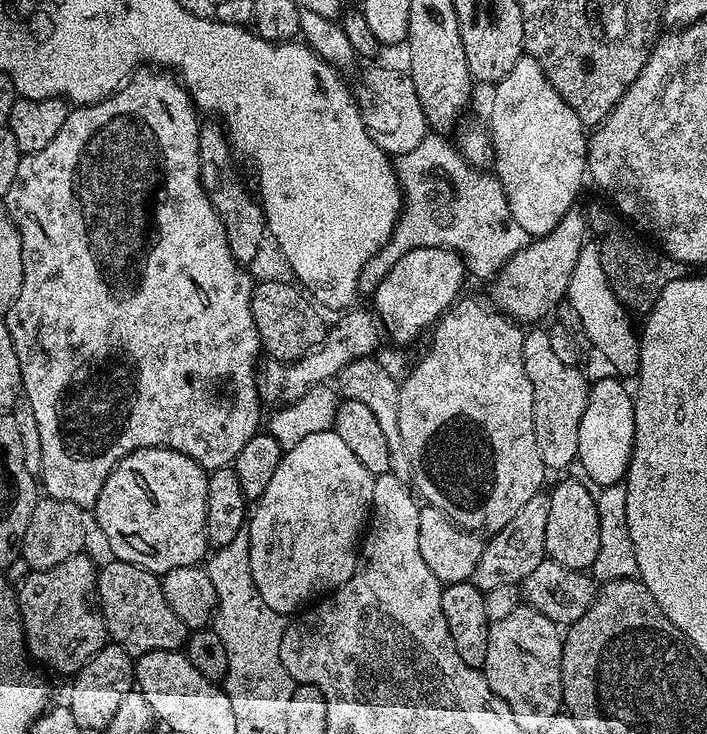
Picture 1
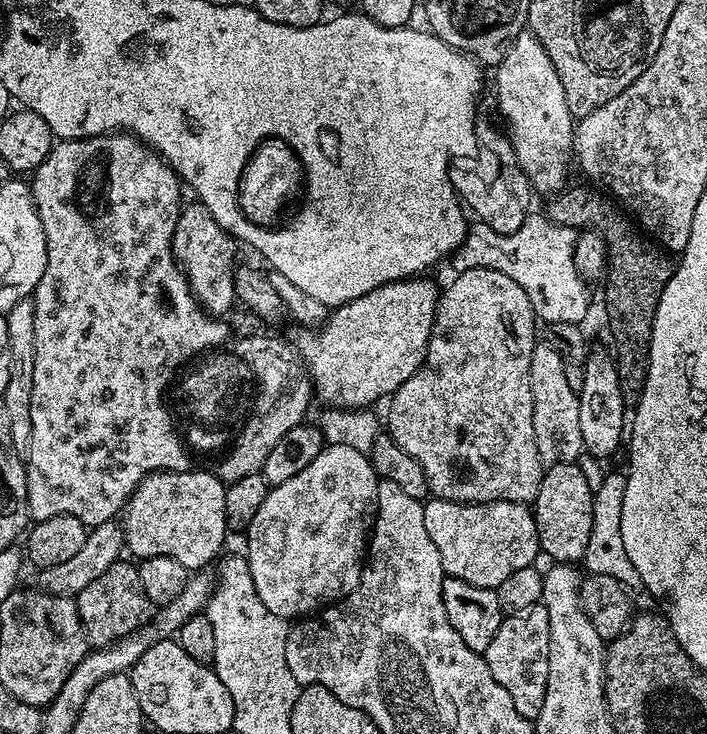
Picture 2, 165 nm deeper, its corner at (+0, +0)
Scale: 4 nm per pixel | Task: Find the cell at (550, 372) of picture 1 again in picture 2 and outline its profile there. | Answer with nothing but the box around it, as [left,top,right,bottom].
[530,342,585,466]

